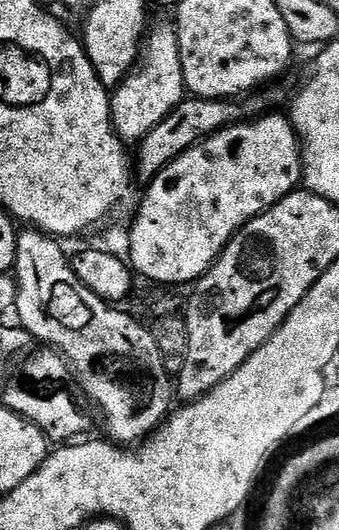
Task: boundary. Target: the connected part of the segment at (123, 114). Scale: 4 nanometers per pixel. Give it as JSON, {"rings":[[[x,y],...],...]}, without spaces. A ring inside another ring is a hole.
{"rings":[[[175,23],[160,24],[151,29],[142,41],[138,63],[111,93],[112,125],[118,138],[125,145],[139,145],[146,134],[162,118],[166,118],[178,105],[186,99],[182,62],[180,61],[180,47]]]}

